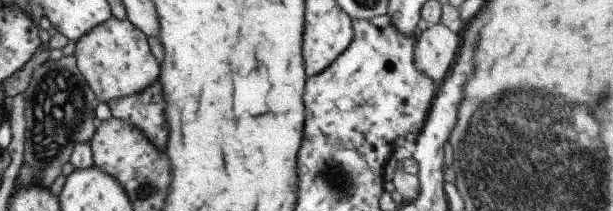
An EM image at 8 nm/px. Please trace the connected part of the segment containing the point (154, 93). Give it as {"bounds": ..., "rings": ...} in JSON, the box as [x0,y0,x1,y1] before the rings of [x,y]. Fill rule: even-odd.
{"bounds":[106,83,167,153],"rings":[[[157,83],[149,85],[149,89],[143,89],[137,95],[133,93],[127,97],[117,97],[106,104],[113,118],[139,129],[159,153],[165,151],[167,129],[161,113],[163,101]]]}

